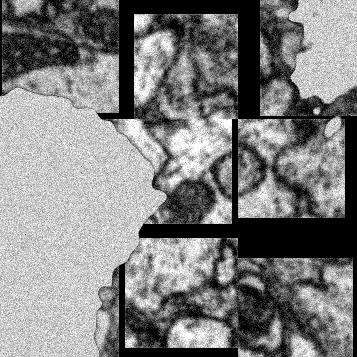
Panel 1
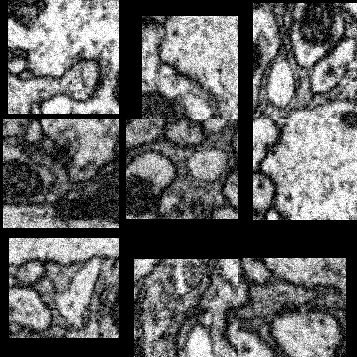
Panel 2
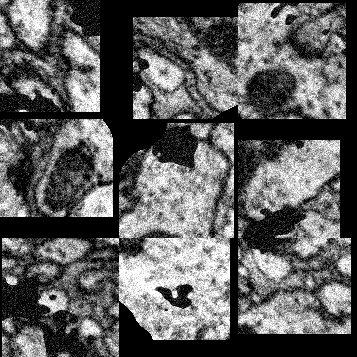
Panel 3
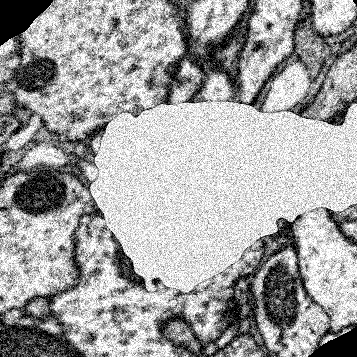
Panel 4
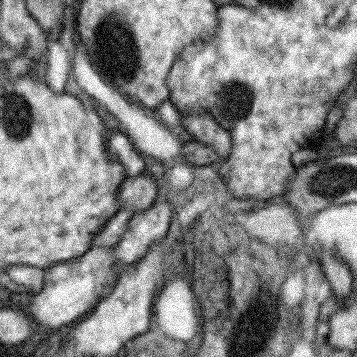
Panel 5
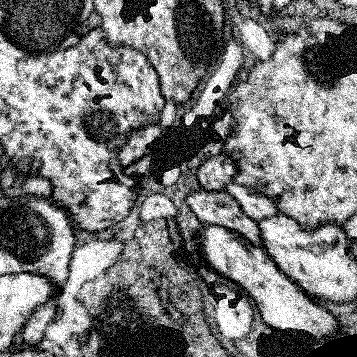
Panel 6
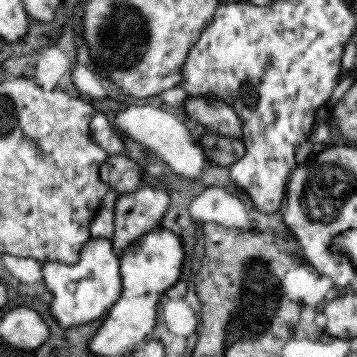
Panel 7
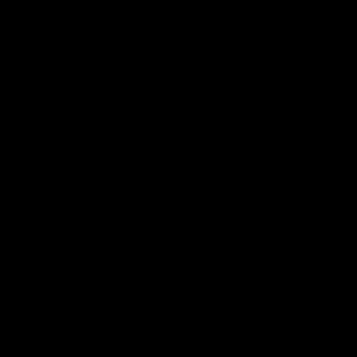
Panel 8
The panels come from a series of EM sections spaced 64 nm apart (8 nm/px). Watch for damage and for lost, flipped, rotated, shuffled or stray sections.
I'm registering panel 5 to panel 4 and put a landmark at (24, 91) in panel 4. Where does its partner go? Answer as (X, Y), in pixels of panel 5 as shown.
(21, 95)

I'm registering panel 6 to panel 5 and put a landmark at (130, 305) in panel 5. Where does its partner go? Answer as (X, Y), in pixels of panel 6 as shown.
(274, 297)

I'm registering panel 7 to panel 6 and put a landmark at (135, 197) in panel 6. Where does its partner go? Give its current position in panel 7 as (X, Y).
(236, 192)

